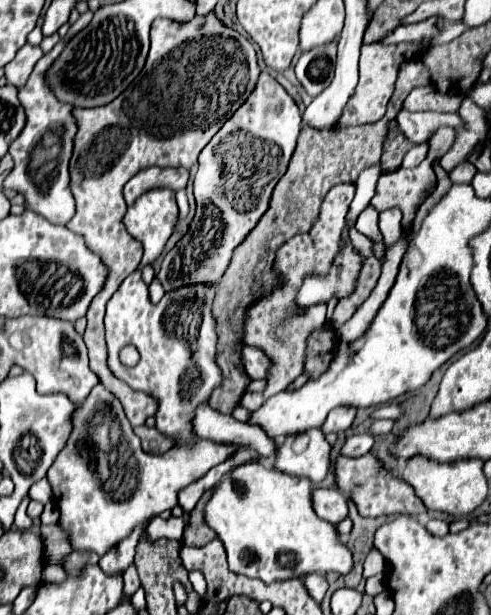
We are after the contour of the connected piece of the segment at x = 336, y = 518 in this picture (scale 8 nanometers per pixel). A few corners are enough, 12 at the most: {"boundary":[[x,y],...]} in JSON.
{"boundary":[[314,489],[318,517],[340,523],[348,501],[338,489]]}

